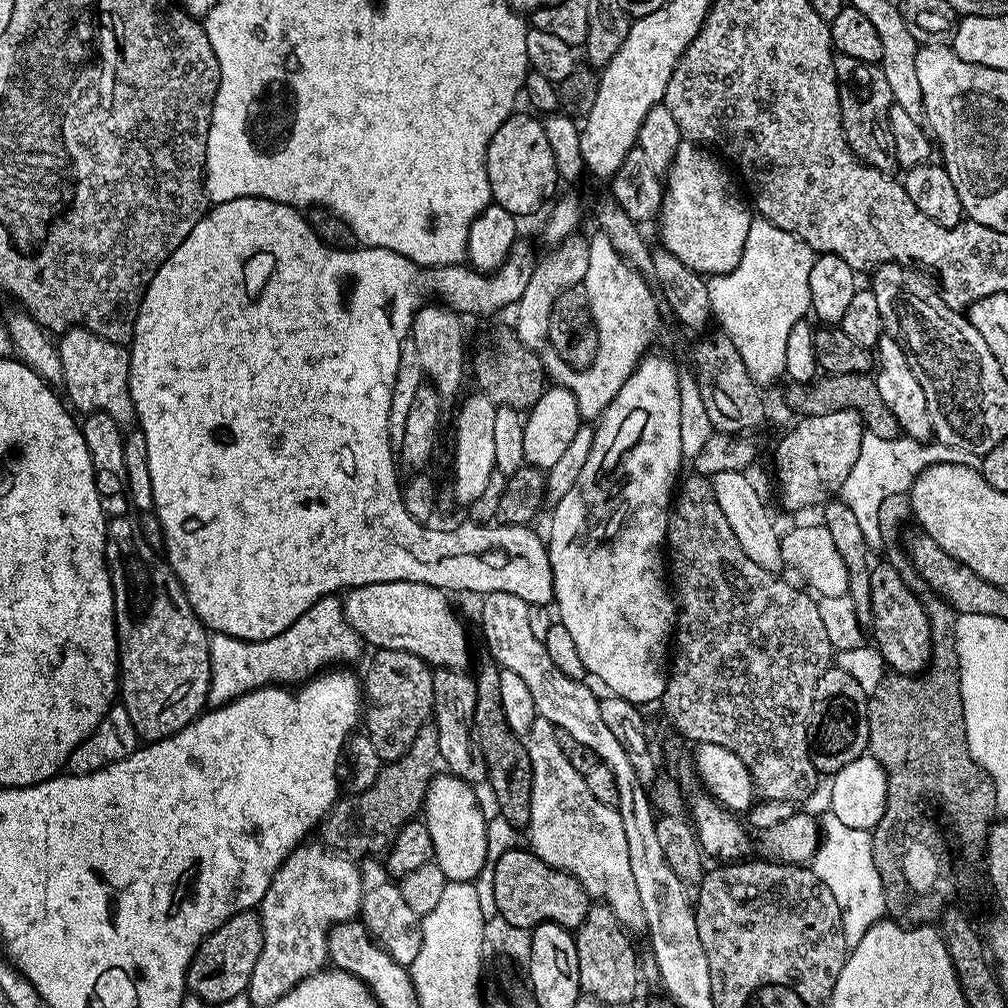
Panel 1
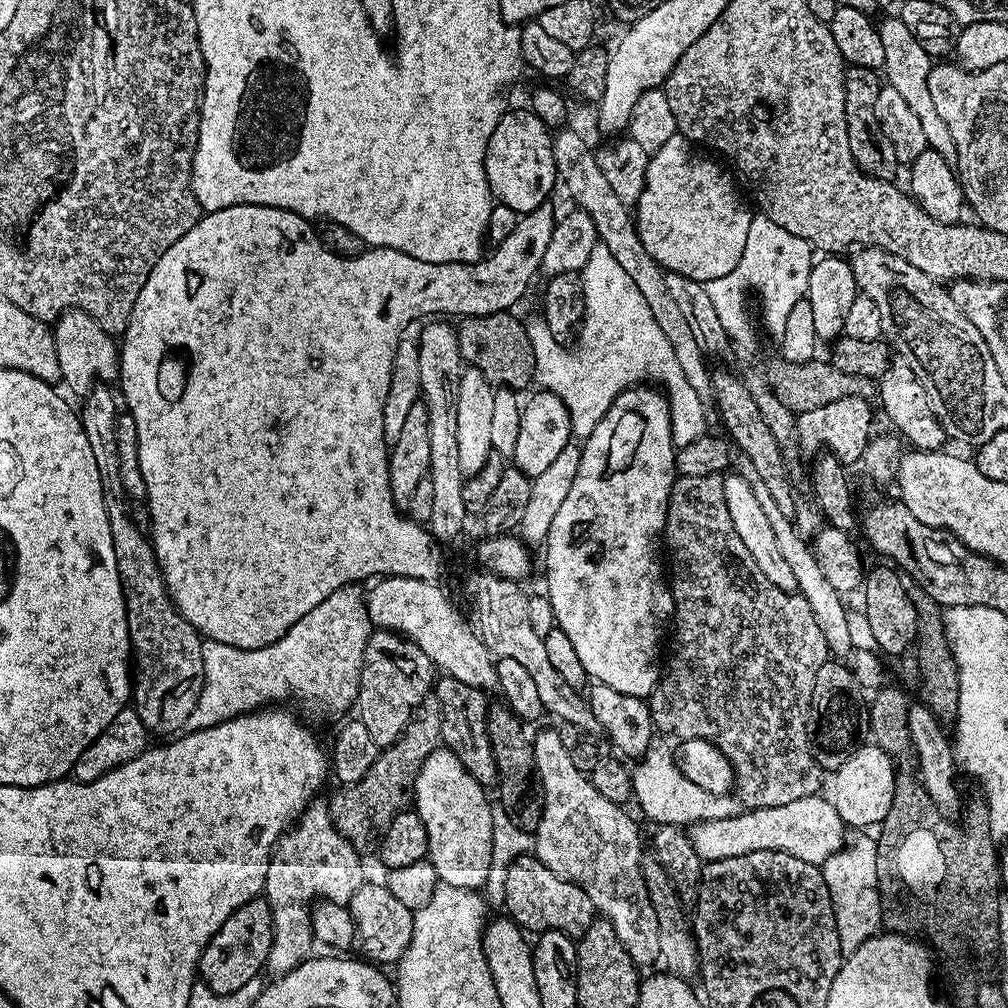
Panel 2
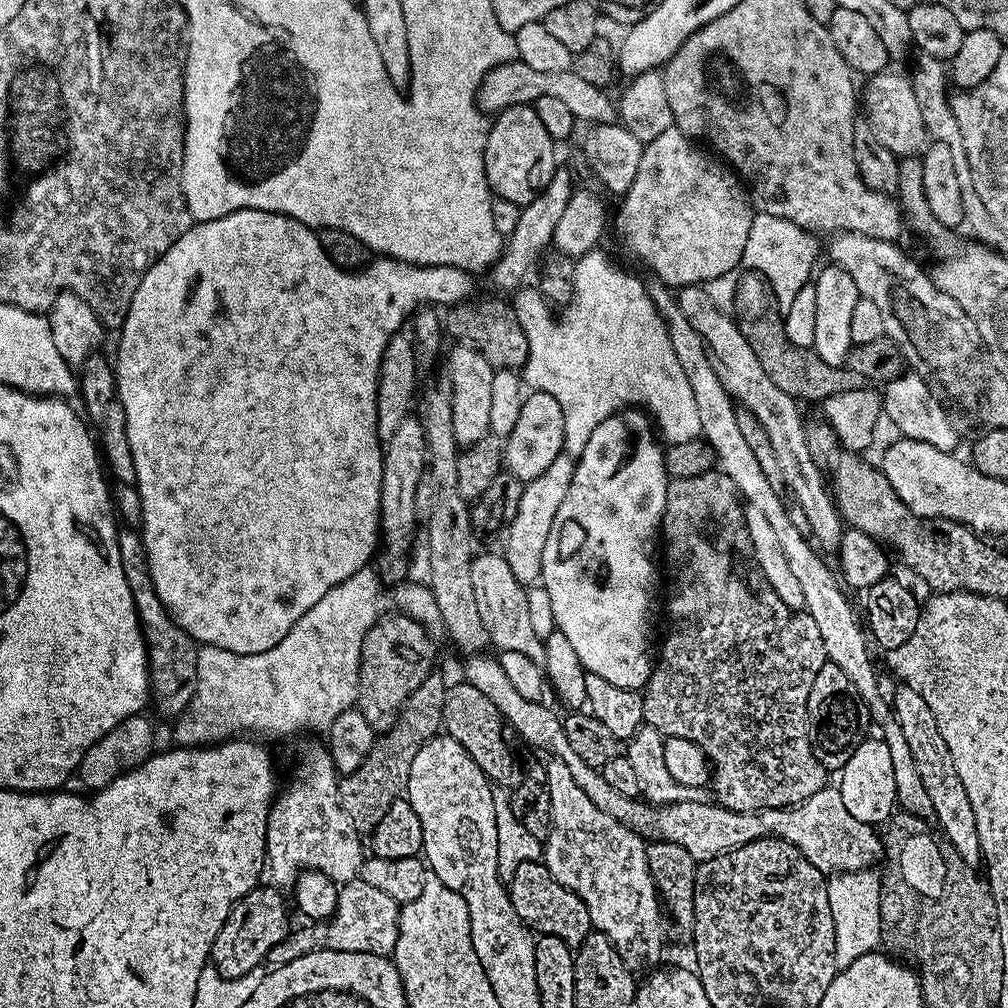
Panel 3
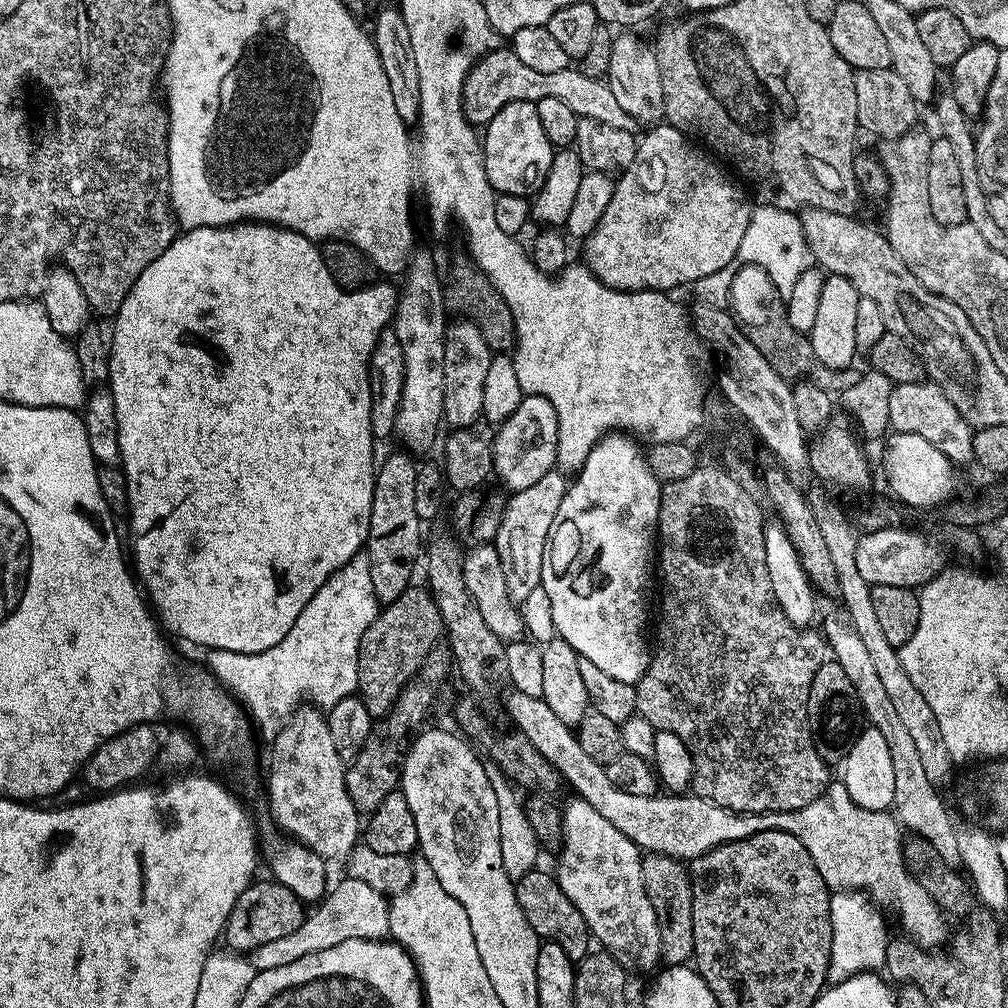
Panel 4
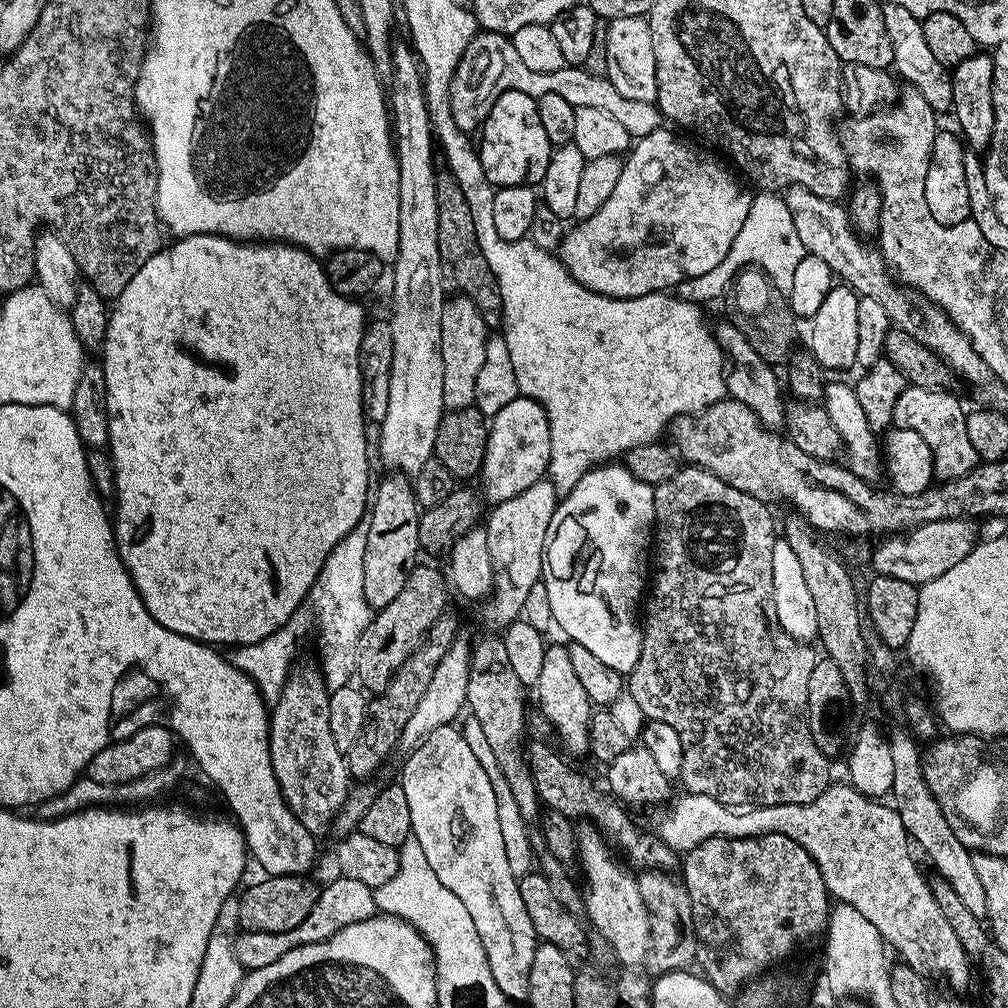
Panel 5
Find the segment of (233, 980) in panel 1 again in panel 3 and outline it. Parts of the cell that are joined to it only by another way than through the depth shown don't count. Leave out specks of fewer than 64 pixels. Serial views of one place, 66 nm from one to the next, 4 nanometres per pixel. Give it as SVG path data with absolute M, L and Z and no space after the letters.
M257 886L251 888L237 904L232 907L222 930L212 943L211 963L226 978L240 978L250 970L261 967L267 961L268 951L278 942L288 939L288 908L281 893L275 887Z

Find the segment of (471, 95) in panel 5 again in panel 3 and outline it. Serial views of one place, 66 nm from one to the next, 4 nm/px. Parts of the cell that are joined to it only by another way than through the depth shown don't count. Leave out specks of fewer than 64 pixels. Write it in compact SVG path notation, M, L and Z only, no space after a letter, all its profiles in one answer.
M519 62L510 64L500 64L494 70L490 70L482 78L480 89L476 92L476 105L481 108L486 114L499 114L505 108L514 106L515 104L531 104L535 105L538 98L562 98L564 105L575 114L577 121L591 122L592 124L610 124L617 119L618 108L608 97L609 93L605 89L598 86L590 86L590 82L586 82L583 78L578 78L578 74L571 70L567 72L559 72L558 74L542 74L542 70L530 70L530 66Z

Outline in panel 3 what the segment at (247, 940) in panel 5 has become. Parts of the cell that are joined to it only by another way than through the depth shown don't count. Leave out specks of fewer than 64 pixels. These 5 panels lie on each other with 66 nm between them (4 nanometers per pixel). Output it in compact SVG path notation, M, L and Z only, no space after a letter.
M359 878L347 881L339 893L336 913L326 921L328 929L324 929L324 926L308 926L312 928L293 931L288 939L278 942L278 946L268 951L267 963L272 966L288 964L307 952L317 951L324 939L328 939L327 947L333 952L373 952L376 956L391 957L400 934L401 905L396 904L394 898L388 897L384 891Z

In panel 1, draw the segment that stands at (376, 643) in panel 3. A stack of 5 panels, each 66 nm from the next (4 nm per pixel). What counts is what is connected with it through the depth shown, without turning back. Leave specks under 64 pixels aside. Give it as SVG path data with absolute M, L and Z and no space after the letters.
M379 649L375 653L368 673L362 676L362 692L366 697L366 707L362 712L362 724L370 742L374 742L374 750L378 750L378 758L382 762L391 762L402 758L406 750L414 742L418 730L433 719L432 703L434 702L434 682L432 681L433 669L422 658L402 650Z

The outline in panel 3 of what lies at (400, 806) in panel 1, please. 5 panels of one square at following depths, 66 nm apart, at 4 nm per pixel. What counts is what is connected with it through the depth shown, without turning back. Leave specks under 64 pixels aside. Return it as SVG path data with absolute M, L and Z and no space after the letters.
M433 674L410 694L410 698L404 703L400 717L394 722L390 731L377 735L370 754L366 754L366 762L354 770L354 774L343 777L340 780L340 805L342 810L350 818L354 830L362 834L371 834L382 822L386 810L394 801L405 795L408 779L410 778L410 766L414 758L426 742L430 742L441 731L444 723L444 703L448 697L448 688L439 674Z

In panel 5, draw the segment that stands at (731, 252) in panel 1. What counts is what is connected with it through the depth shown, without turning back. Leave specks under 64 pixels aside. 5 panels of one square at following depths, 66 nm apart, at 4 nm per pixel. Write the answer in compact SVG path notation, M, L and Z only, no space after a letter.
M667 127L639 137L627 153L614 194L589 220L579 221L577 228L565 235L558 249L559 260L579 284L611 300L633 300L651 292L675 290L684 280L709 273L730 252L728 244L738 238L752 205L753 193L747 192L736 181L737 173L728 168L667 132Z

